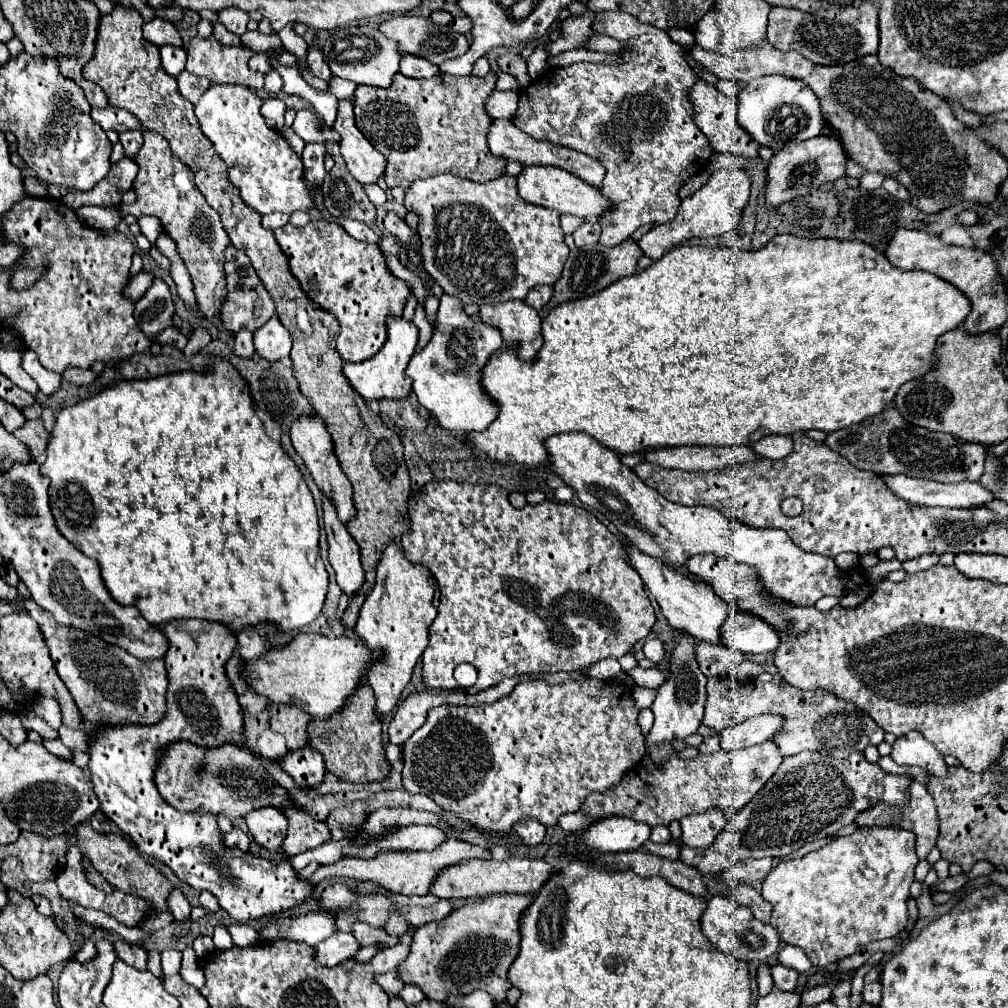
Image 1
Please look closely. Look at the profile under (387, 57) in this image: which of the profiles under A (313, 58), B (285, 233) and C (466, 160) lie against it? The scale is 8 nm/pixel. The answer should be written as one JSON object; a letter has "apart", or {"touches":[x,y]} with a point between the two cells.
{"A":{"touches":[326,61]},"B":"apart","C":{"touches":[379,87]}}

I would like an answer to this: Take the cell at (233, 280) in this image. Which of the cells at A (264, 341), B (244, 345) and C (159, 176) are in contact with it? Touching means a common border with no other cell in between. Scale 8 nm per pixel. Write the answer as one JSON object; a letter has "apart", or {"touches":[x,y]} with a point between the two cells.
{"A":{"touches":[264,323]},"B":{"touches":[245,330]},"C":{"touches":[225,280]}}

